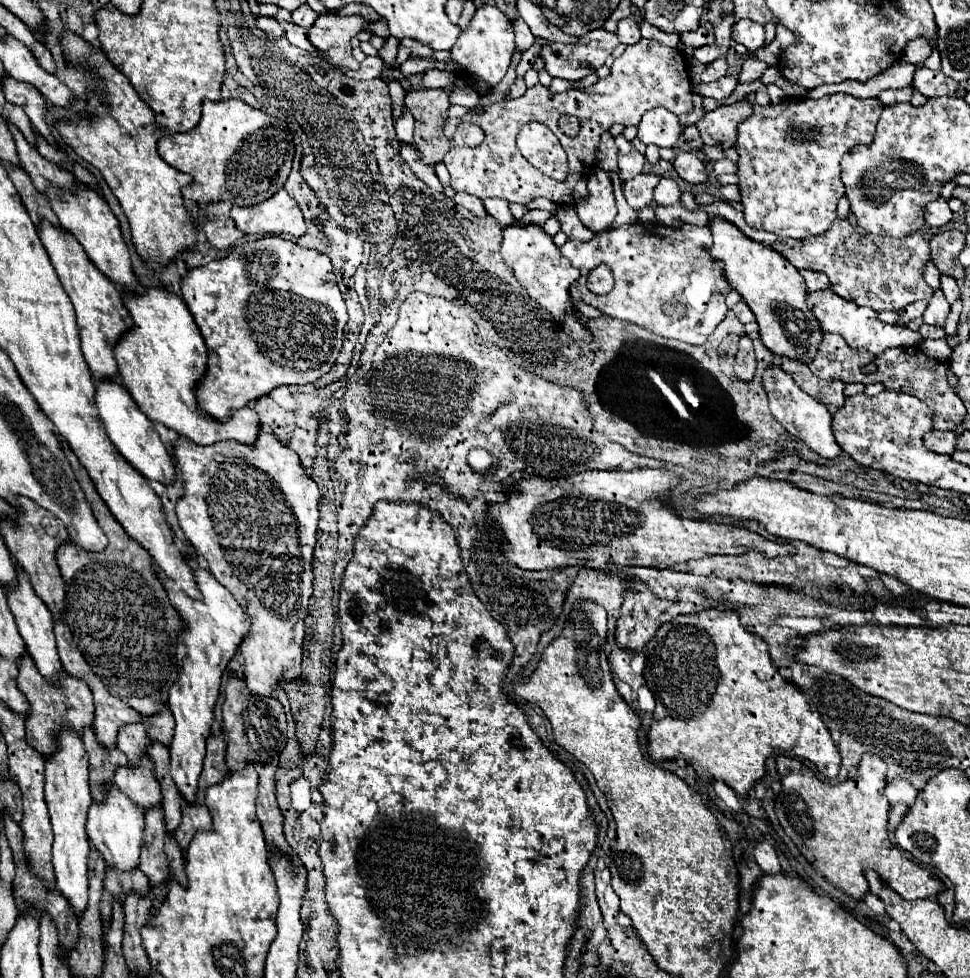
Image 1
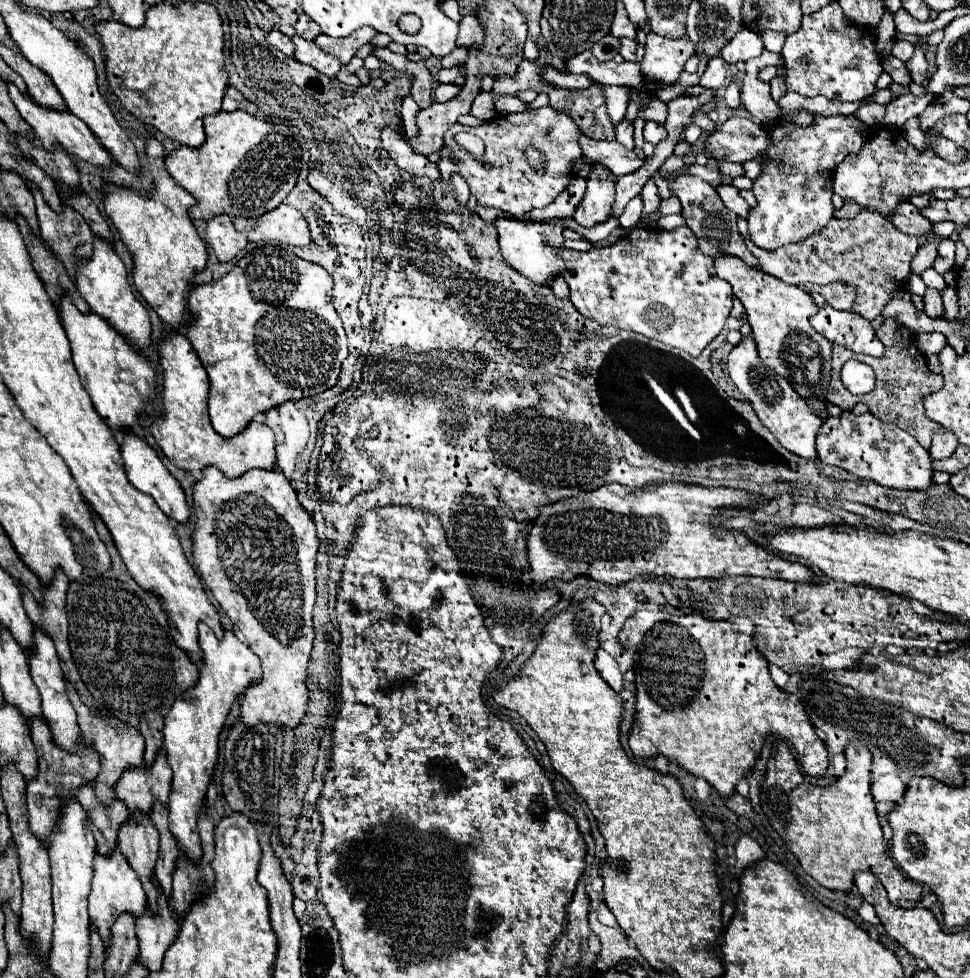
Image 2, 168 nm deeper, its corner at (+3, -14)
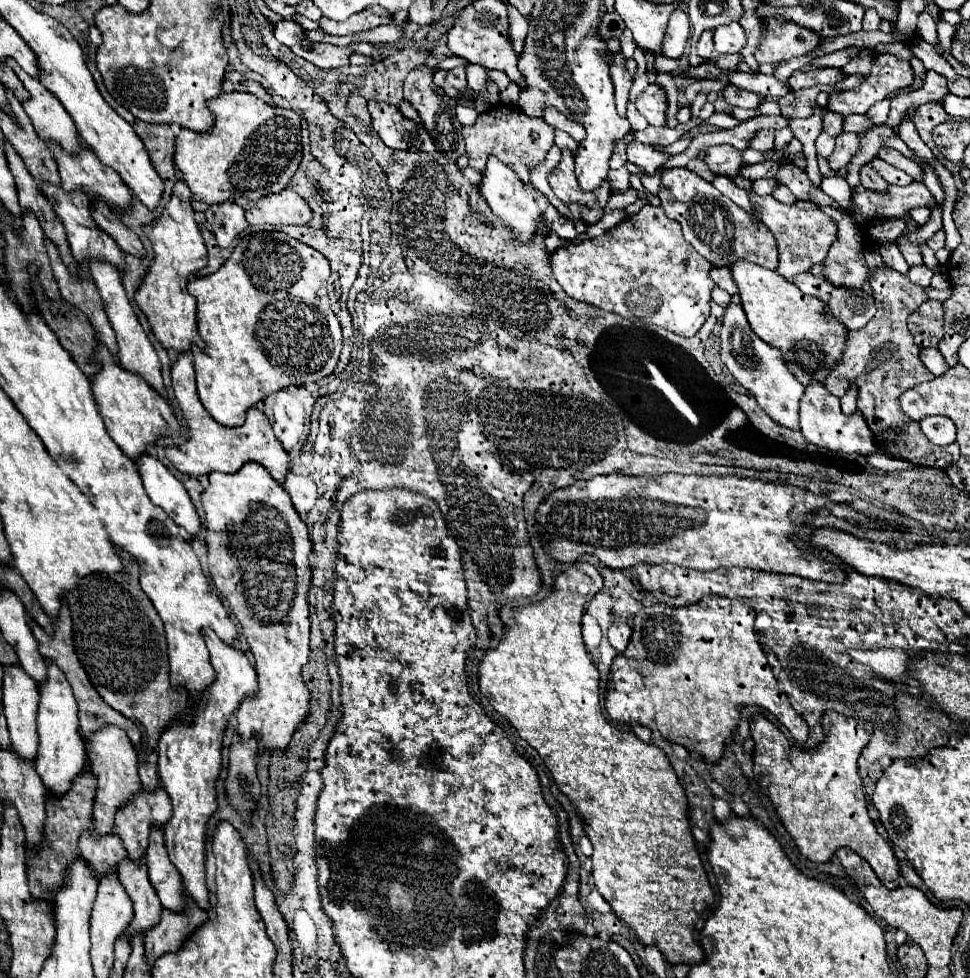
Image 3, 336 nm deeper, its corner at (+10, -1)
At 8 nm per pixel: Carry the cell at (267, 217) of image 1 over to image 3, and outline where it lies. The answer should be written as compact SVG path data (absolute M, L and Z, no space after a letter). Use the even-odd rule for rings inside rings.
M290 187L280 193L266 195L260 201L244 199L242 209L246 211L246 219L250 225L306 225L312 217L306 201Z

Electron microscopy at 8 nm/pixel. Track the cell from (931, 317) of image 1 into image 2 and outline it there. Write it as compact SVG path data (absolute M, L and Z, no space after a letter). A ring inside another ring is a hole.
M927 288L923 302L925 302L925 312L929 316L939 316L943 312L943 300L941 300L941 294L937 290Z

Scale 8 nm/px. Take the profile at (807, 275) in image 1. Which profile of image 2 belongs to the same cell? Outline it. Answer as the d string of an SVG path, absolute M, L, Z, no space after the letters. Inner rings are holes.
M835 282L827 286L811 286L811 292L821 294L835 310L851 310L855 304L855 288Z

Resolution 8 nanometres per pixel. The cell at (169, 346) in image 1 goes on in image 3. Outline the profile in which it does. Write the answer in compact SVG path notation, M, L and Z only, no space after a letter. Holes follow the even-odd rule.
M182 351L178 353L176 361L172 363L170 369L172 375L172 389L176 393L178 405L182 409L184 421L188 423L188 445L178 445L178 447L166 447L166 457L170 459L170 463L192 477L202 477L208 475L210 471L222 471L222 473L236 473L244 463L248 461L256 461L260 465L264 465L268 469L268 473L282 483L284 475L288 471L288 455L282 449L282 443L274 437L272 427L268 423L268 417L258 411L256 407L248 409L246 415L246 423L240 427L222 427L220 423L216 423L208 411L202 407L198 393L196 393L196 375L194 375L194 361L192 361L192 353L190 351Z

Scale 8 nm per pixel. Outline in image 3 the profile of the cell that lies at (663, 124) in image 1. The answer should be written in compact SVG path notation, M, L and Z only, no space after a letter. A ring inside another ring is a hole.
M650 85L646 87L644 93L638 95L636 99L636 109L638 113L650 123L650 125L664 125L666 123L666 95L662 93L662 89L658 85Z

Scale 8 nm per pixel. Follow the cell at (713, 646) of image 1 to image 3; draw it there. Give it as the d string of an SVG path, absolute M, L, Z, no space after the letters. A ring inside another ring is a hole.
M706 595L700 603L690 605L690 607L670 607L670 605L666 605L666 603L656 603L656 605L652 605L652 607L640 609L640 611L634 615L632 637L630 637L630 643L628 643L626 651L620 653L620 655L614 659L612 667L610 667L610 681L608 681L608 693L606 693L606 711L608 711L610 719L616 721L616 723L624 723L624 725L634 725L634 723L644 725L644 727L648 727L648 729L652 729L652 731L658 731L666 741L678 743L678 745L686 747L688 751L696 751L696 753L700 753L700 755L702 755L706 761L710 761L710 763L718 763L718 759L724 755L724 749L726 749L728 741L734 737L734 731L738 729L738 723L740 723L740 711L738 711L738 709L740 709L740 707L746 707L746 705L758 705L758 707L768 709L776 719L780 719L780 723L788 727L788 731L792 733L792 737L794 737L798 743L804 745L804 743L808 741L808 737L810 737L808 725L806 725L806 721L792 709L792 705L790 705L786 693L782 693L782 691L778 689L778 681L776 681L776 677L772 675L772 669L770 669L770 665L768 665L768 661L766 661L766 655L764 655L764 651L762 651L762 647L760 647L760 643L758 643L758 639L756 639L756 635L754 635L754 617L756 617L754 609L748 607L746 603L736 601L736 599L722 599L722 597L718 597L718 595Z

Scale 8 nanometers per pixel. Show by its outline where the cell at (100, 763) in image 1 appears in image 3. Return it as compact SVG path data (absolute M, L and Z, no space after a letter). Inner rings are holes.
M92 827L80 835L78 853L86 861L90 861L92 869L98 875L102 875L108 869L116 869L118 863L126 857L126 851L122 851L122 839L118 839L118 833L94 835Z

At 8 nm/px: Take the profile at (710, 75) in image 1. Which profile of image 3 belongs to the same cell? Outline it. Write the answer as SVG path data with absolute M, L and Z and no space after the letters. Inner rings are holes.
M704 31L700 41L698 41L698 55L706 61L712 59L714 55L714 45L712 45L712 31Z

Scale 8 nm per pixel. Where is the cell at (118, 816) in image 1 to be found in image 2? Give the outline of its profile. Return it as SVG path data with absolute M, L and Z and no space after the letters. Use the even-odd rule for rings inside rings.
M119 848L113 856L95 856L95 876L91 884L91 896L89 896L89 916L91 924L99 932L105 948L111 944L111 926L121 914L131 914L133 918L143 916L145 912L145 892L141 888L141 882L137 880L137 874L125 864L125 858L121 856Z

